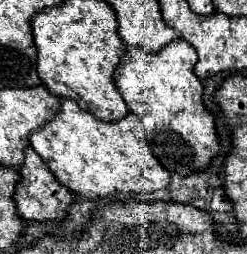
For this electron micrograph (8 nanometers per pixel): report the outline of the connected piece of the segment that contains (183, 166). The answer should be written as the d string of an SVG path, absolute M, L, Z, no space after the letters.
M183 39L173 41L161 53L147 55L143 49L127 47L117 71L115 83L127 107L141 115L147 125L147 141L161 165L183 177L205 171L221 151L215 117L203 105L203 83L193 73L197 51Z

